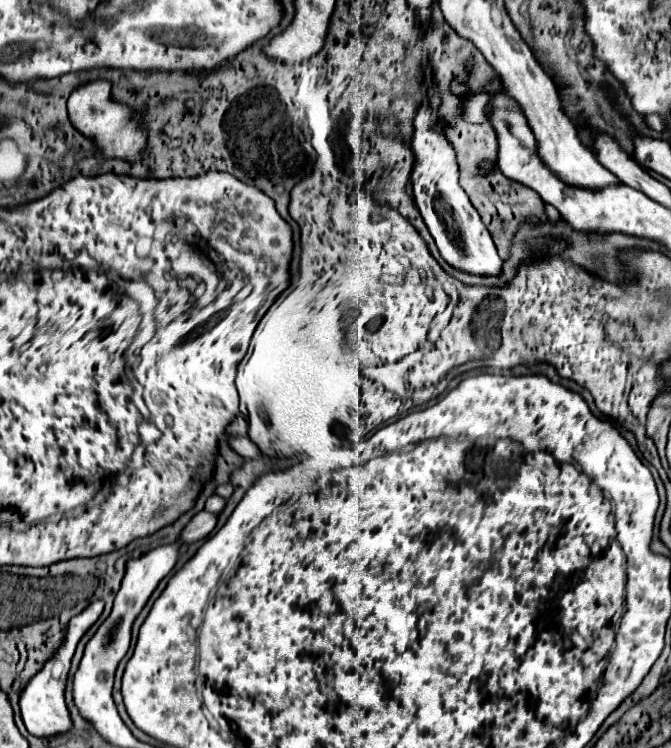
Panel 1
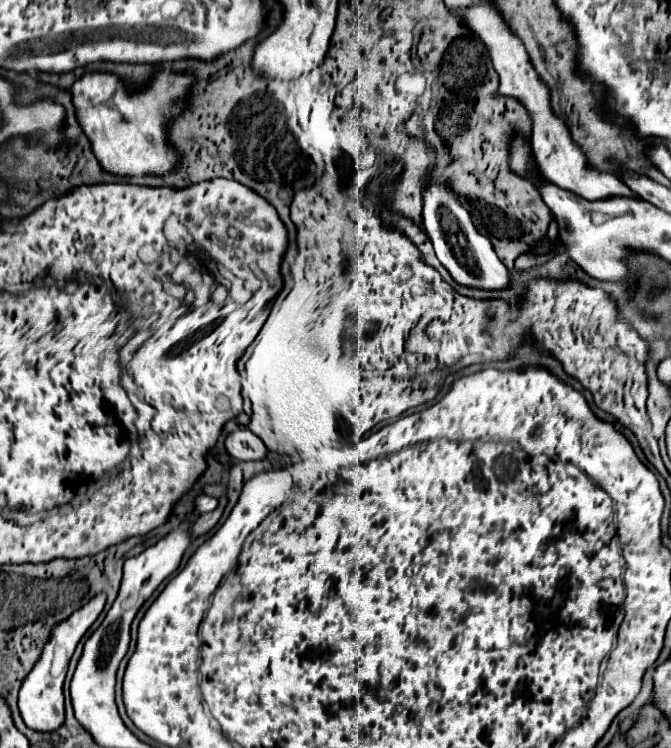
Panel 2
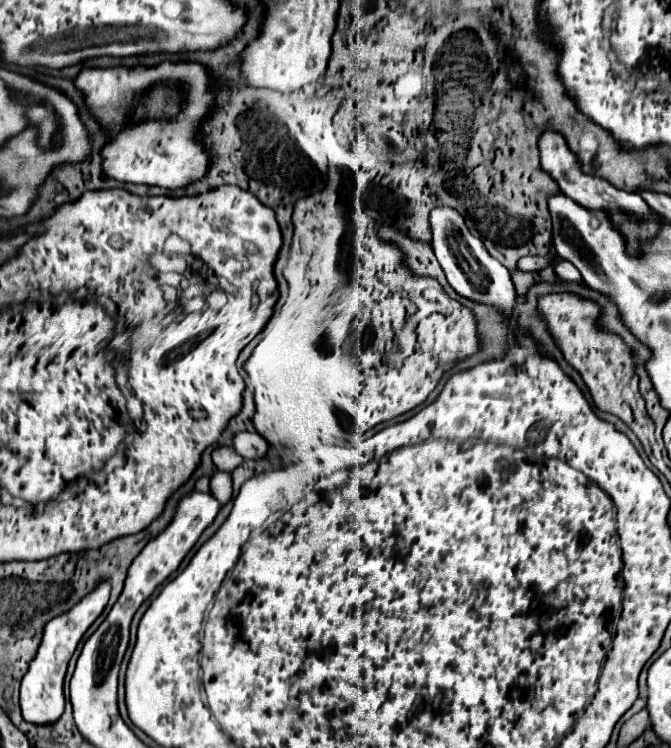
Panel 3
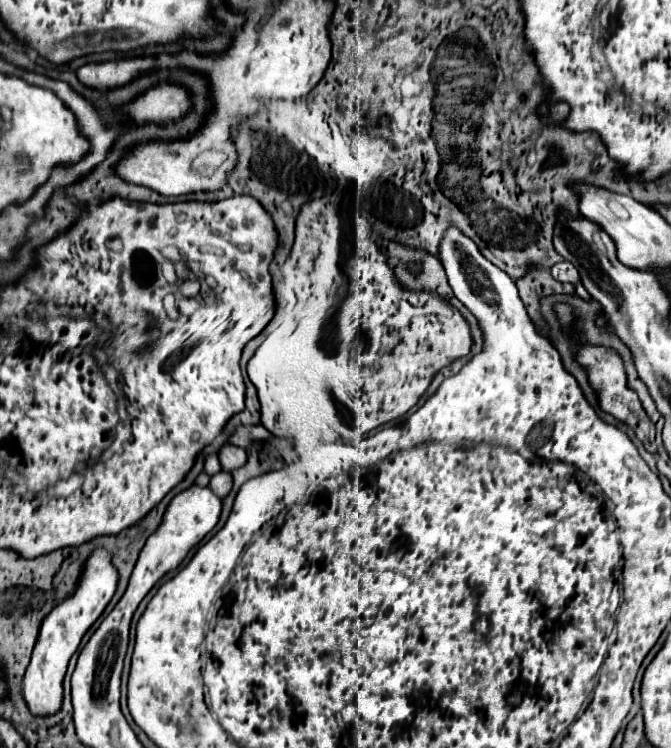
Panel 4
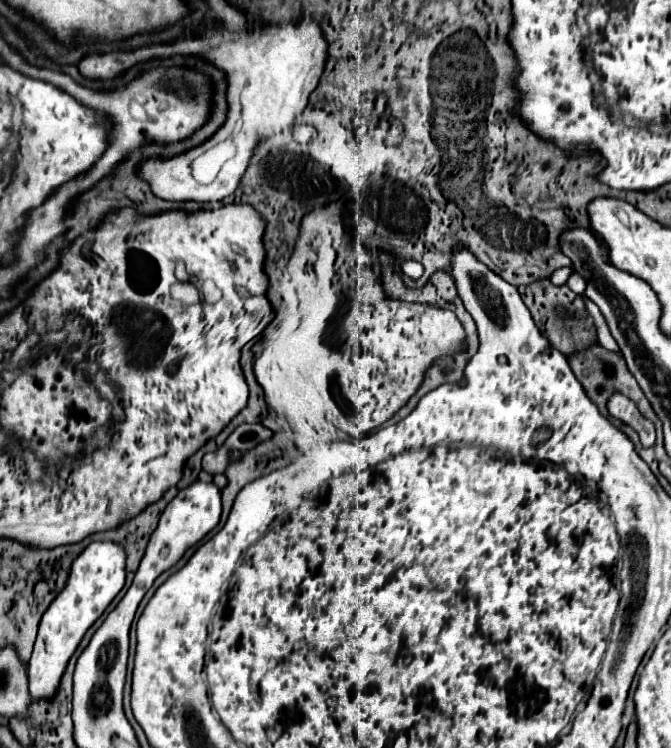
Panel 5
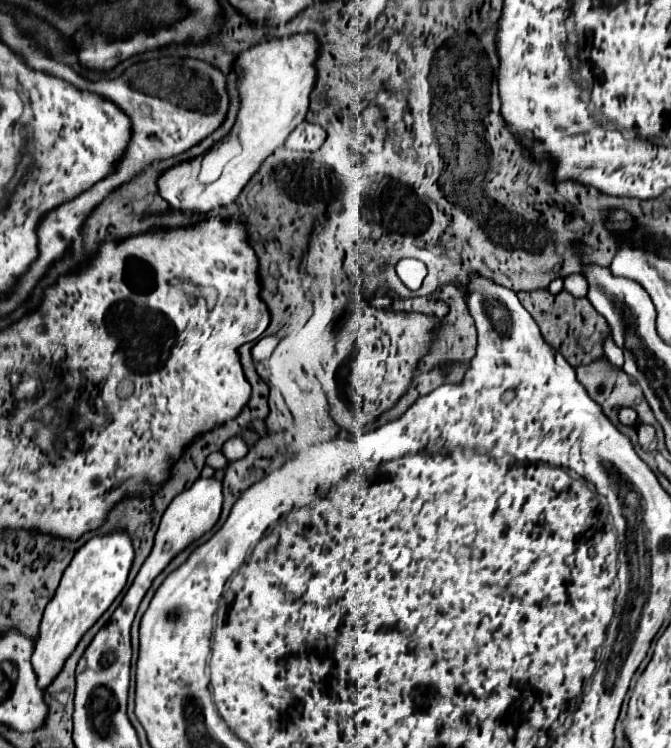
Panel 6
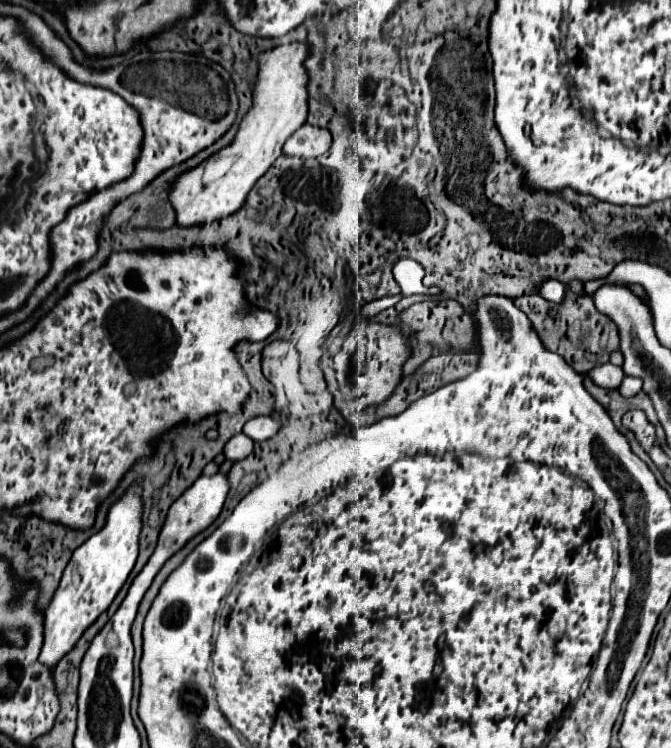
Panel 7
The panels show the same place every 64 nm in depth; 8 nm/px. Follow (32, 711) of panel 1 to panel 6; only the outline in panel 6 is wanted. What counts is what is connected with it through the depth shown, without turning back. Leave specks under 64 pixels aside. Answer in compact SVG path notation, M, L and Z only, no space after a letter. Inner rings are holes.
M112 530L104 536L90 538L72 558L60 586L44 610L32 666L38 674L38 684L46 688L62 670L66 658L74 652L84 632L110 608L128 580L134 560L134 546L128 530Z

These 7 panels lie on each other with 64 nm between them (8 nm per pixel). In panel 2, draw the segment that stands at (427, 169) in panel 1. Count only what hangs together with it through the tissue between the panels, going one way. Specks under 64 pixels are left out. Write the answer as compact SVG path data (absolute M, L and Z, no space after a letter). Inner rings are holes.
M428 184L424 190L424 230L434 244L436 256L442 266L450 272L456 284L478 290L506 290L510 286L510 276L506 266L492 252L488 236L480 236L472 224L472 216L462 208L444 184Z

